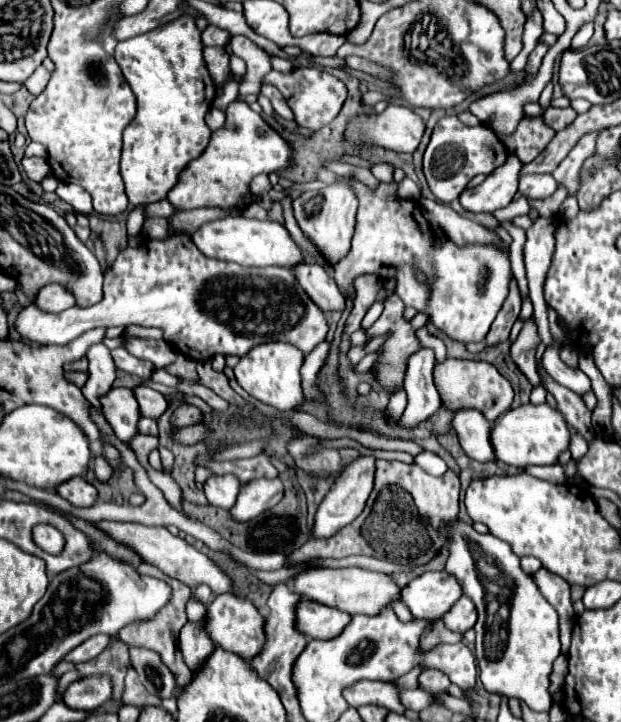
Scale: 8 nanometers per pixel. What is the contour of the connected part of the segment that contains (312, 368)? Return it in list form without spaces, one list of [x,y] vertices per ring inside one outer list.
[[[324,340],[304,358],[304,364],[302,364],[302,384],[304,384],[304,396],[308,400],[314,400],[314,398],[322,396],[318,386],[316,386],[316,378],[318,378],[320,368],[324,366],[328,348],[330,348],[330,343]]]

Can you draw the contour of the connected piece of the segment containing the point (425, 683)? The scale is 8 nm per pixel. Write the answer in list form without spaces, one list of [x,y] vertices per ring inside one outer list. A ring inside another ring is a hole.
[[[428,668],[420,674],[418,678],[420,682],[420,688],[422,690],[428,690],[432,696],[436,696],[438,692],[446,692],[446,688],[450,686],[450,680],[446,674],[442,674],[440,670],[434,670],[434,668]]]

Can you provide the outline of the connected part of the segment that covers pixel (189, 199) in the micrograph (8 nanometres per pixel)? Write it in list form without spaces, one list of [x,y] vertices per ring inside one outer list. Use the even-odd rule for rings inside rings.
[[[232,102],[226,108],[226,124],[216,130],[206,150],[194,158],[178,176],[178,184],[168,192],[168,200],[176,210],[192,210],[202,206],[244,208],[252,202],[248,184],[258,174],[272,174],[292,166],[292,146],[250,110],[248,104]]]

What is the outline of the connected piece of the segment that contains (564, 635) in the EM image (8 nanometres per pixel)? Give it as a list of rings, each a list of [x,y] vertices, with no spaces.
[[[540,568],[534,574],[534,580],[540,586],[540,592],[544,594],[544,598],[556,608],[559,615],[559,635],[560,640],[562,640],[562,654],[566,656],[568,648],[570,648],[570,634],[572,634],[575,619],[570,596],[570,584],[564,578],[560,578],[558,574],[554,574],[554,572],[546,570],[546,568]]]

